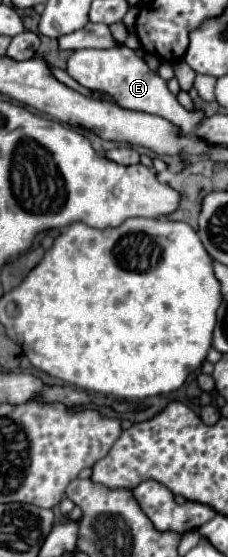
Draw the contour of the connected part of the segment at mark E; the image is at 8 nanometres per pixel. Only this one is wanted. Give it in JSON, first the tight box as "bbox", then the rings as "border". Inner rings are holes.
{"bbox":[68,46,202,134],"border":[[[116,46],[110,50],[76,50],[70,60],[68,60],[68,74],[78,80],[82,86],[90,90],[102,90],[108,92],[116,104],[128,110],[140,110],[140,112],[150,112],[154,116],[162,116],[170,120],[174,126],[180,128],[182,134],[192,134],[192,128],[202,120],[202,112],[194,110],[188,112],[182,108],[176,100],[176,96],[168,90],[166,82],[154,74],[148,64],[136,56],[134,50],[128,46]]]}

